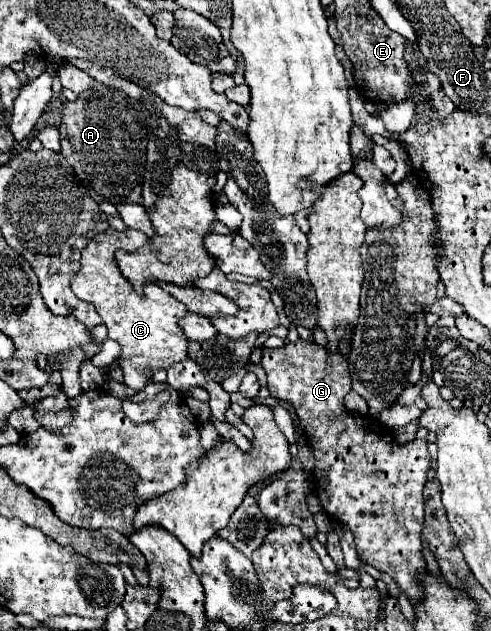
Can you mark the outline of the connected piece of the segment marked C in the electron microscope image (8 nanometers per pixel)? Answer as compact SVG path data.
M106 229L100 237L94 241L88 241L88 245L82 249L80 259L80 271L72 277L70 285L72 291L76 291L76 297L82 301L88 301L96 307L98 315L102 317L108 337L120 343L120 361L118 365L124 371L124 383L136 391L144 389L148 381L144 380L144 369L168 369L172 363L178 363L186 359L186 337L182 329L178 327L178 319L186 315L186 305L176 301L170 293L156 285L146 285L146 295L138 295L130 281L120 273L114 253L118 249L134 252L146 244L146 235L142 235L136 229L116 231Z

